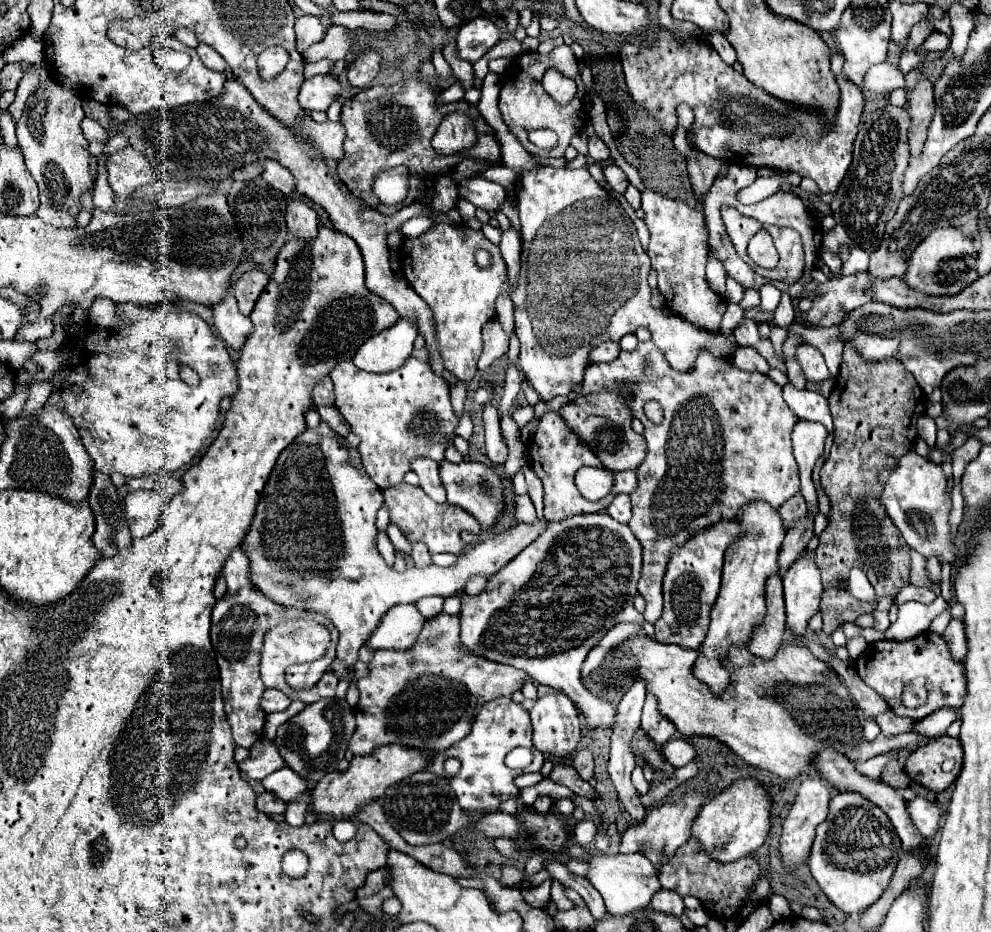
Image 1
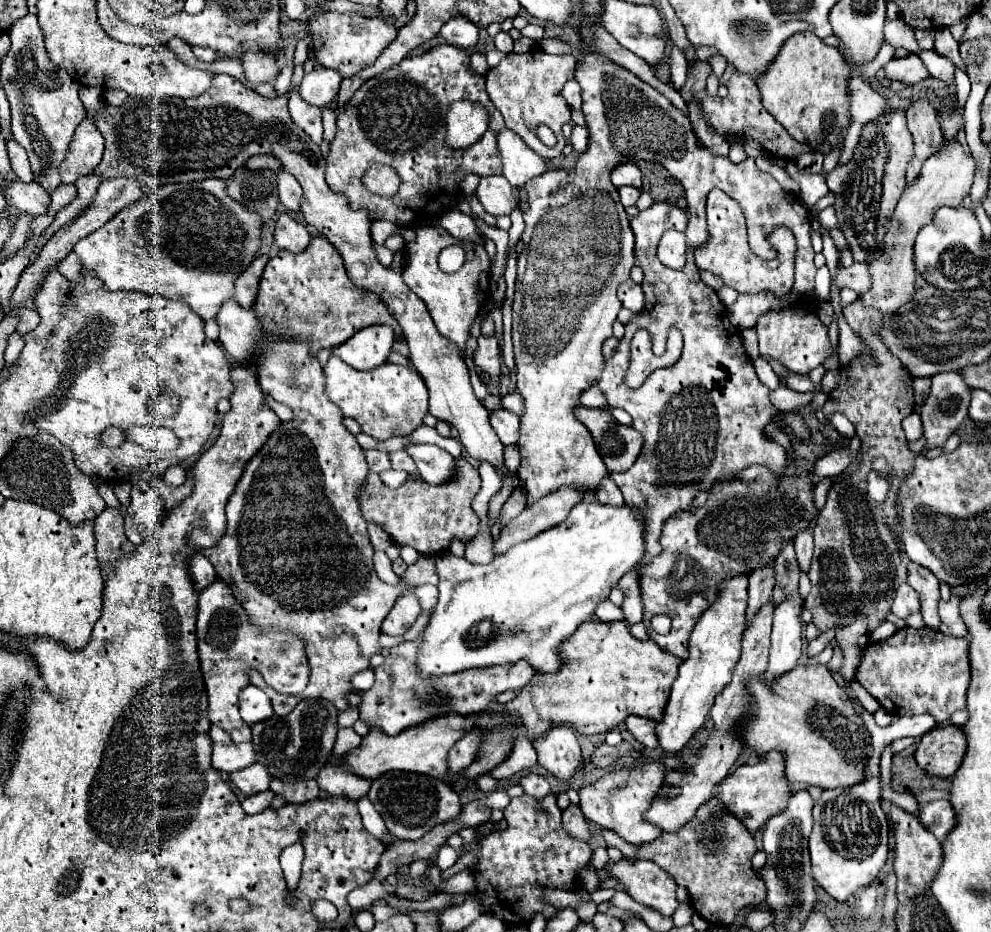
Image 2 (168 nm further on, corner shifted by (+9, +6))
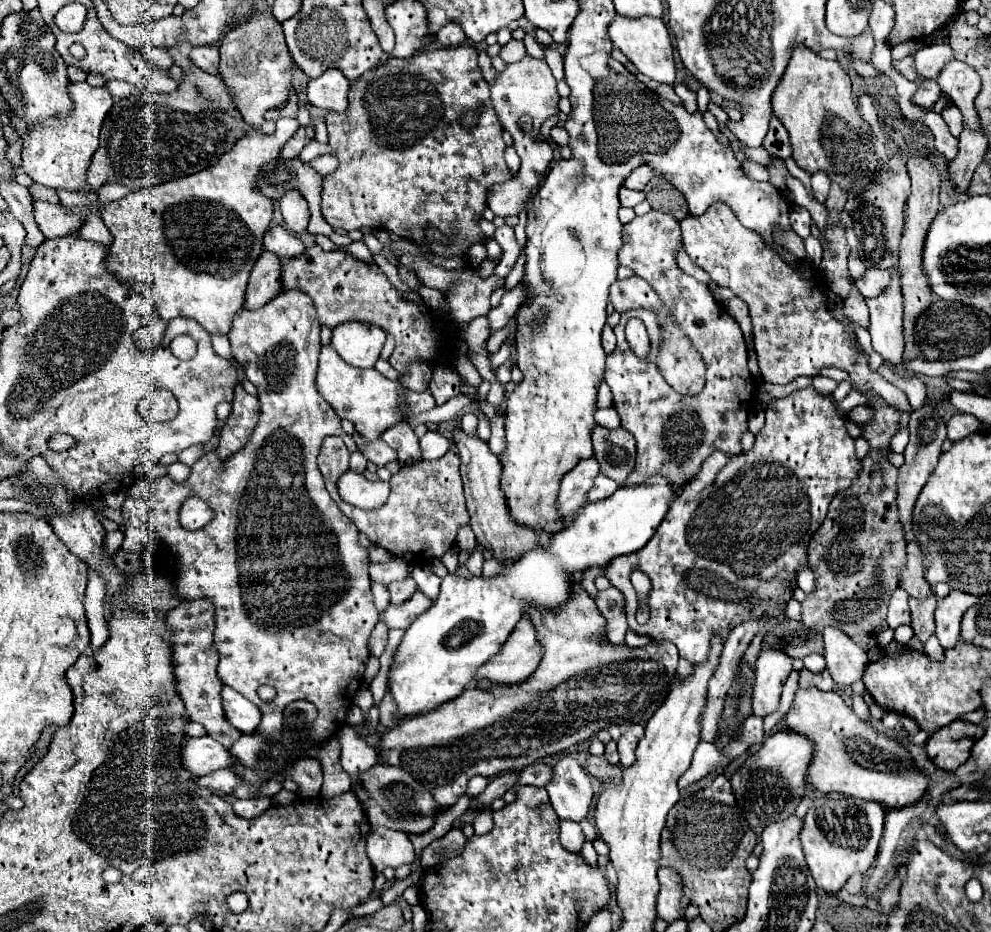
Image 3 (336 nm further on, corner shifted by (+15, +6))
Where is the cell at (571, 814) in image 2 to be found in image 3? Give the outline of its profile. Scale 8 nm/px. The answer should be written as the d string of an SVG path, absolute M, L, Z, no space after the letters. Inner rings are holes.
M561 820L559 826L561 826L561 832L559 832L561 846L569 852L581 852L583 844L585 844L585 834L583 834L581 826L573 820Z

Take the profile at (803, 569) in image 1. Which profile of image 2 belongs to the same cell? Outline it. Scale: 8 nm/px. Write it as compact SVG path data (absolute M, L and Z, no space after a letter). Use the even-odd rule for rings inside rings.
M799 592L775 608L769 666L765 672L767 686L771 686L775 678L787 674L787 670L793 670L801 660L803 654L801 618L799 618L801 608L803 608L803 598L799 596Z

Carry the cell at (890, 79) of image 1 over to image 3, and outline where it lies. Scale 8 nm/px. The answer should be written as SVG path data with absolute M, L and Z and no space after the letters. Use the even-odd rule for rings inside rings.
M925 46L915 54L915 72L919 78L937 78L941 66L945 66L949 58L953 58L951 46Z

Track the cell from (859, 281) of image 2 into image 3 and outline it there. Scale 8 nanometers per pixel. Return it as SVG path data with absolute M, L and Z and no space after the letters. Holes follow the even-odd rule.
M867 270L865 276L861 276L859 280L855 280L855 286L859 288L859 292L865 298L873 298L877 294L881 294L881 290L889 284L889 272L887 270Z

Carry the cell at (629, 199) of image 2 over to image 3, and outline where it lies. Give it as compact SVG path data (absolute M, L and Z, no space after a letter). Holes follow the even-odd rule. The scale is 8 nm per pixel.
M621 188L621 190L619 190L619 200L621 200L621 206L633 208L633 206L637 206L639 202L643 202L643 200L645 200L645 194L643 194L643 192L639 192L639 190Z

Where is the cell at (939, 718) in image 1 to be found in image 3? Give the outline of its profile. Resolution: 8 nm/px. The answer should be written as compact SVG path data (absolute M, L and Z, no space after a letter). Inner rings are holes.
M833 794L813 802L801 828L801 844L809 872L819 890L837 894L849 876L865 874L871 868L883 832L883 818L885 810L881 804L861 798Z

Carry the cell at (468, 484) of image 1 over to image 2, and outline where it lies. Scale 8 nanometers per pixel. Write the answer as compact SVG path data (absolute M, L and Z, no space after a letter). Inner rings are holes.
M409 444L405 446L407 454L411 454L419 476L427 484L443 484L453 478L455 458L449 452L441 450L433 444Z

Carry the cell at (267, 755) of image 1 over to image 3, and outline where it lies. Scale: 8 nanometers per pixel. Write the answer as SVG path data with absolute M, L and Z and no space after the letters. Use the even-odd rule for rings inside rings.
M209 736L189 738L185 744L185 766L189 766L195 776L205 776L219 768L233 766L233 758L221 742Z

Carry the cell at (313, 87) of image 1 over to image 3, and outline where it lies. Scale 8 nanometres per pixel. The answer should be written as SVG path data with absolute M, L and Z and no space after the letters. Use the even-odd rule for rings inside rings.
M329 68L319 78L309 80L307 100L311 106L329 112L343 112L347 108L347 90L349 80L339 70Z

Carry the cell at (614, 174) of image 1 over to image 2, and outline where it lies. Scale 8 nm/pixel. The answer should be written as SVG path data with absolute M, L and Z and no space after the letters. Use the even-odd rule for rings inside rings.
M627 162L627 164L619 164L613 172L611 172L611 180L617 188L621 186L635 186L641 188L641 170L635 162Z

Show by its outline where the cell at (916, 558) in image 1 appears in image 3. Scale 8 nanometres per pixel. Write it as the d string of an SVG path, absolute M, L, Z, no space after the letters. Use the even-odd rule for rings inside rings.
M929 594L923 600L917 598L909 598L909 606L911 606L911 628L915 630L915 636L921 642L927 642L927 638L935 632L935 622L933 622L933 610L937 604L937 596Z

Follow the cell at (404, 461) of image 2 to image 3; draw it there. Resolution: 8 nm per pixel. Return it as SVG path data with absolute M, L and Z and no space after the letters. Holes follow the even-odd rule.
M357 432L353 434L353 438L355 438L359 450L363 452L363 456L365 456L369 462L373 462L373 464L377 464L377 466L387 466L389 462L397 460L397 452L395 452L393 448L389 448L381 438L379 438L379 440L373 440L373 442L367 442L367 446L365 446L363 438L359 438Z

